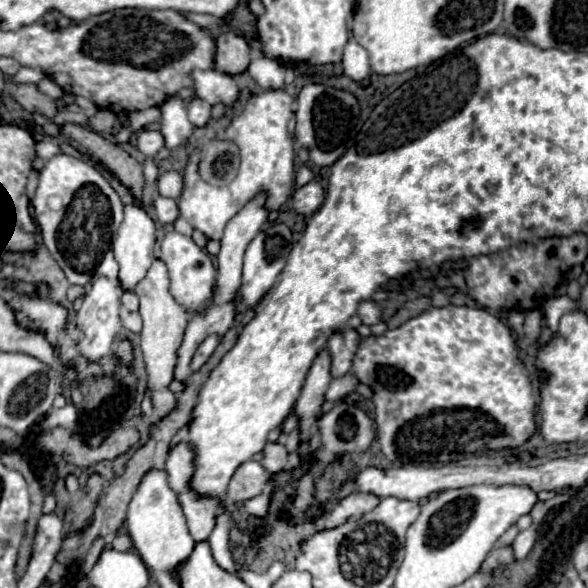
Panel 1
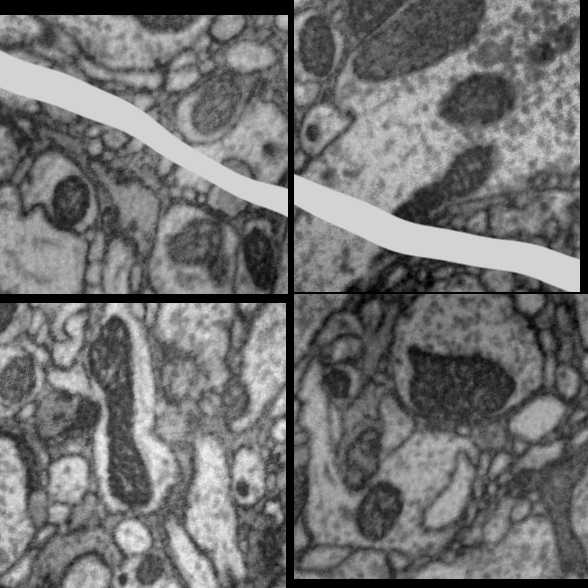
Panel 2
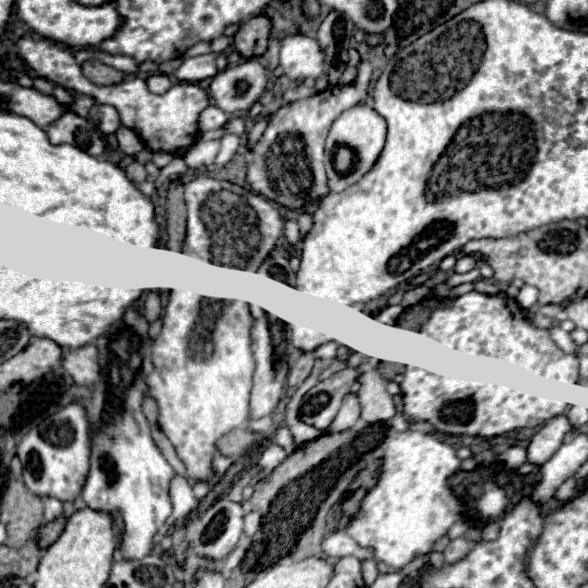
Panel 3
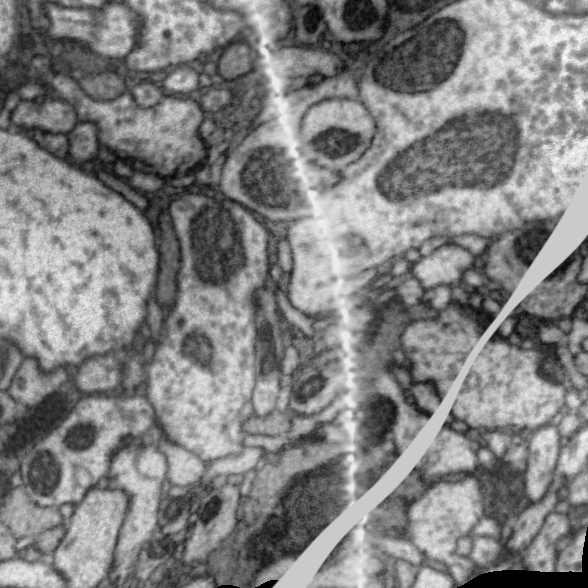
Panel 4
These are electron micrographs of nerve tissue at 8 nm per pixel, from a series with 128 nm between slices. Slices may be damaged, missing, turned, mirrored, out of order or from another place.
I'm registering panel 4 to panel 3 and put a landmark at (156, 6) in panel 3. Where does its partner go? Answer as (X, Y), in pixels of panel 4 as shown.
(149, 21)

